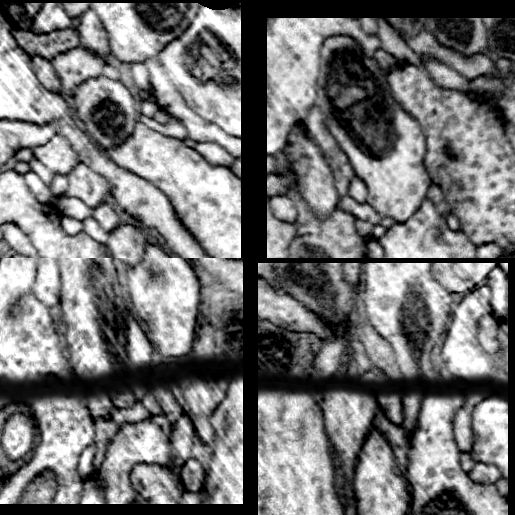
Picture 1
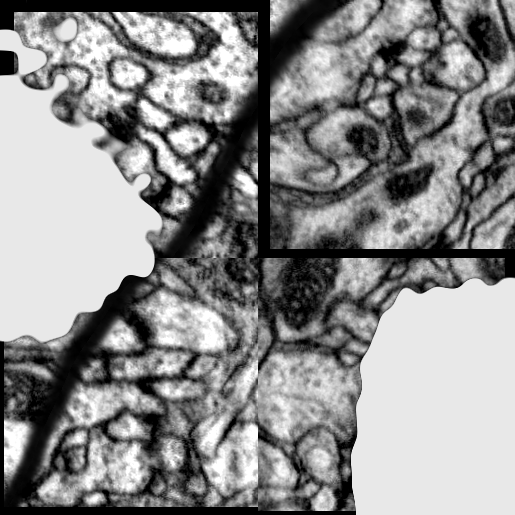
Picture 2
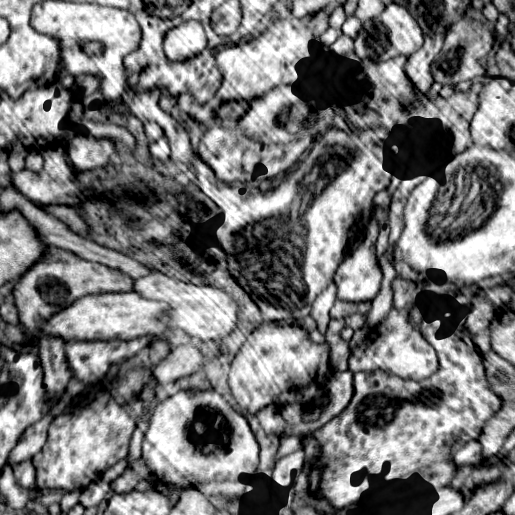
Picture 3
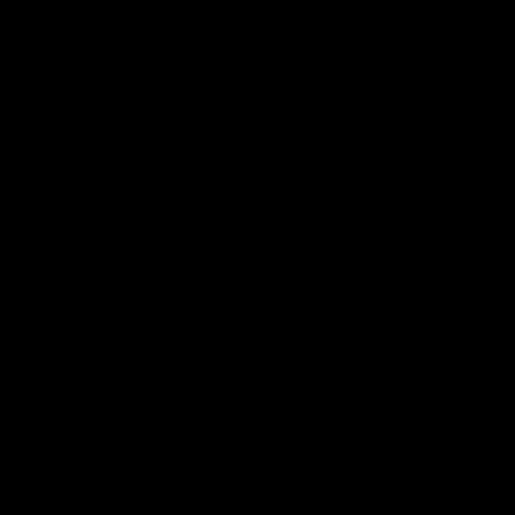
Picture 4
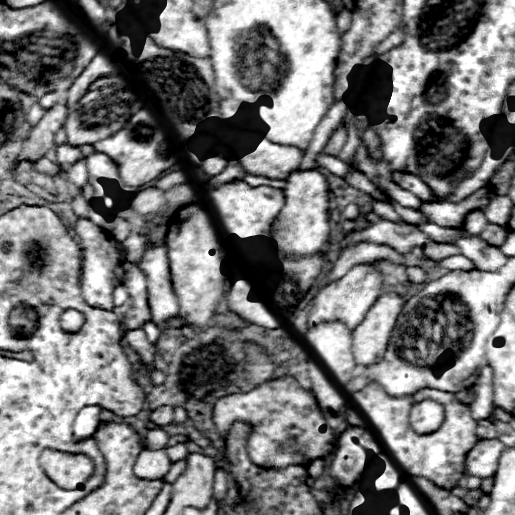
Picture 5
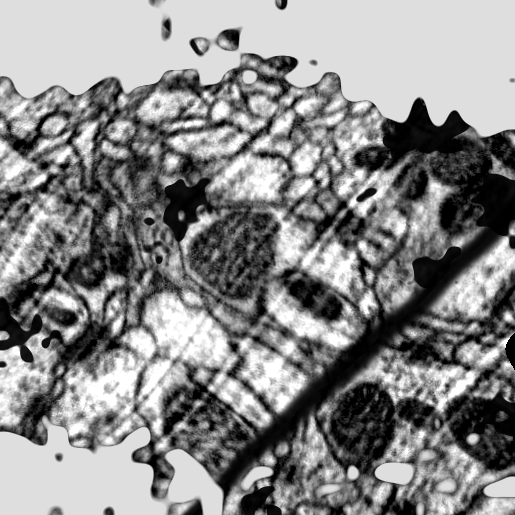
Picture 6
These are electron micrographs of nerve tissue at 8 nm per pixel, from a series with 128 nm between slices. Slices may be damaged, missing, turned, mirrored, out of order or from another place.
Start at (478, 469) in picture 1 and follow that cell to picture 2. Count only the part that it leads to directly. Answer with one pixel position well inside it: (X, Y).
(77, 459)

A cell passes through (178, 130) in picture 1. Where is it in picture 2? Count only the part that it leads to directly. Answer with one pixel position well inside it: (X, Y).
(502, 145)

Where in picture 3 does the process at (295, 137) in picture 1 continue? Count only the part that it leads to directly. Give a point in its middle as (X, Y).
(359, 277)

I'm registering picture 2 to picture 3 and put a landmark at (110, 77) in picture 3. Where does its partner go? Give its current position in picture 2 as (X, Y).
(207, 141)

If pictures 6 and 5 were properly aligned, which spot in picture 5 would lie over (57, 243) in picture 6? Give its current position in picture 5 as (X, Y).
(271, 458)

